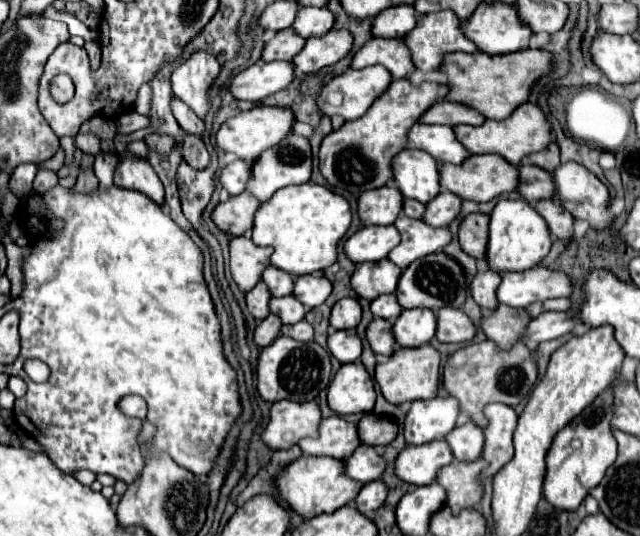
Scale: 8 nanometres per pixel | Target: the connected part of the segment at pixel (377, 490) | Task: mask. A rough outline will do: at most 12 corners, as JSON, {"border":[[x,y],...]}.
{"border":[[385,482],[361,488],[353,504],[365,516],[385,504]]}

